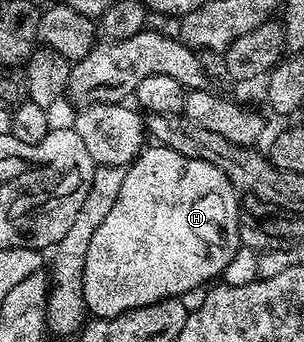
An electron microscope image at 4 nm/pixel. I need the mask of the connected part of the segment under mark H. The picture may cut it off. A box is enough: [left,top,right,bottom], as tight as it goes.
[84,143,240,317]

